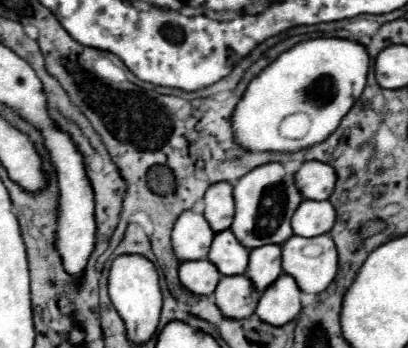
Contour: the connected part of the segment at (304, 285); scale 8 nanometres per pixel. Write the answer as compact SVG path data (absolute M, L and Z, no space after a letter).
M328 234L314 238L292 236L282 244L282 270L294 276L302 292L320 294L338 270L338 252Z

